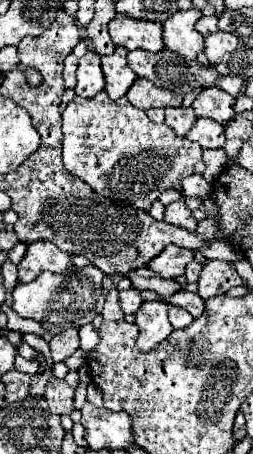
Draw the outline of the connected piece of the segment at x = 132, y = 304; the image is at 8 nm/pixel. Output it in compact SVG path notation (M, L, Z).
M136 289L120 291L118 297L120 297L120 309L122 309L126 315L134 315L134 313L140 309L140 305L144 303L142 297L140 297L140 293L138 293Z

